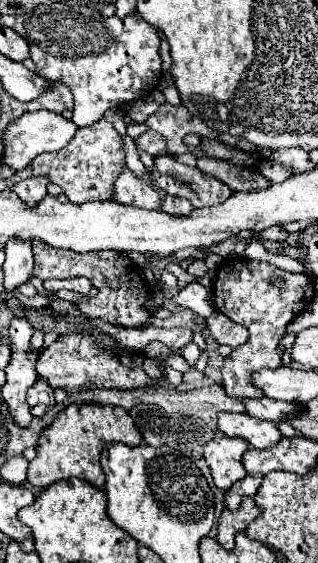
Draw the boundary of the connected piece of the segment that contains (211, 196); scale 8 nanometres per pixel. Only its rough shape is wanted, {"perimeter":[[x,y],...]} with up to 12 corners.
{"perimeter":[[155,158],[151,180],[195,208],[231,196],[223,182],[183,166]]}

